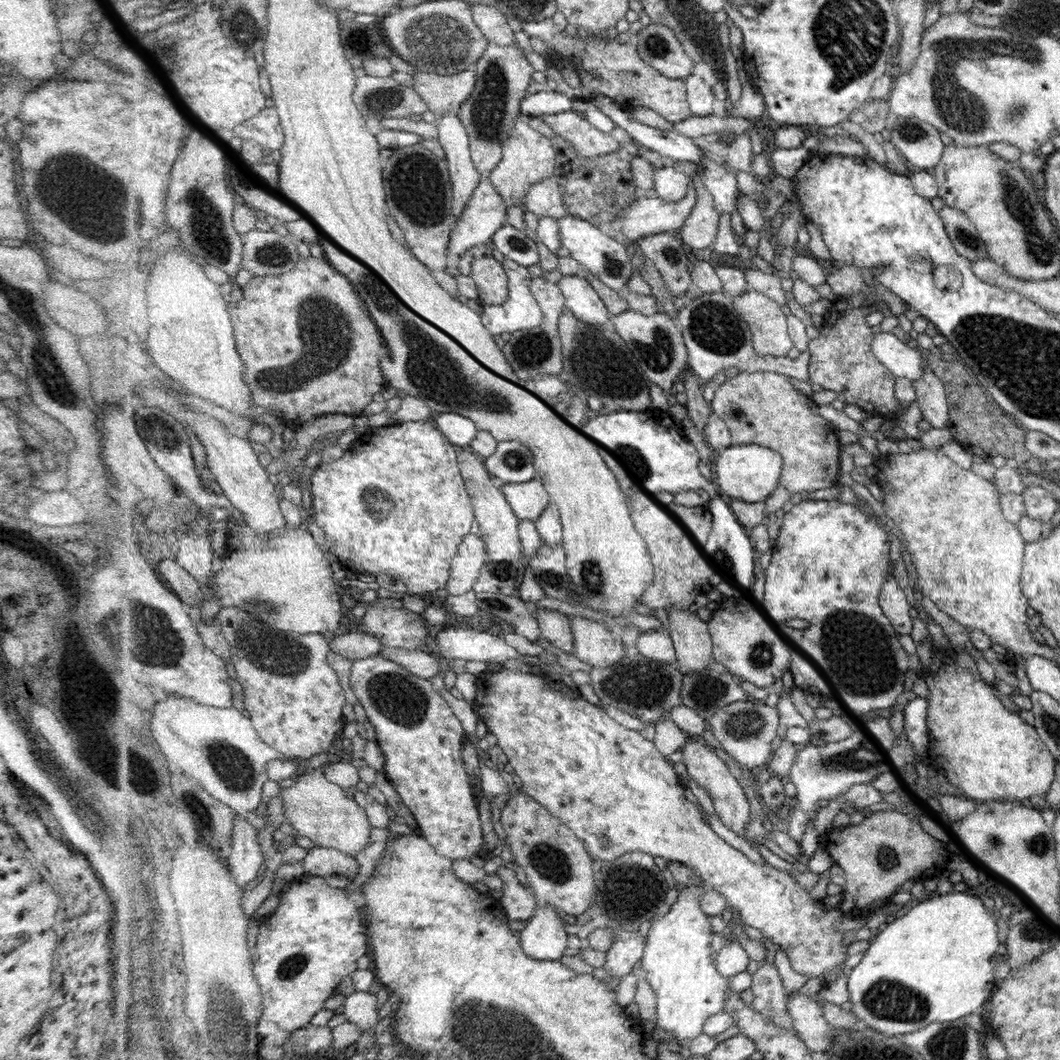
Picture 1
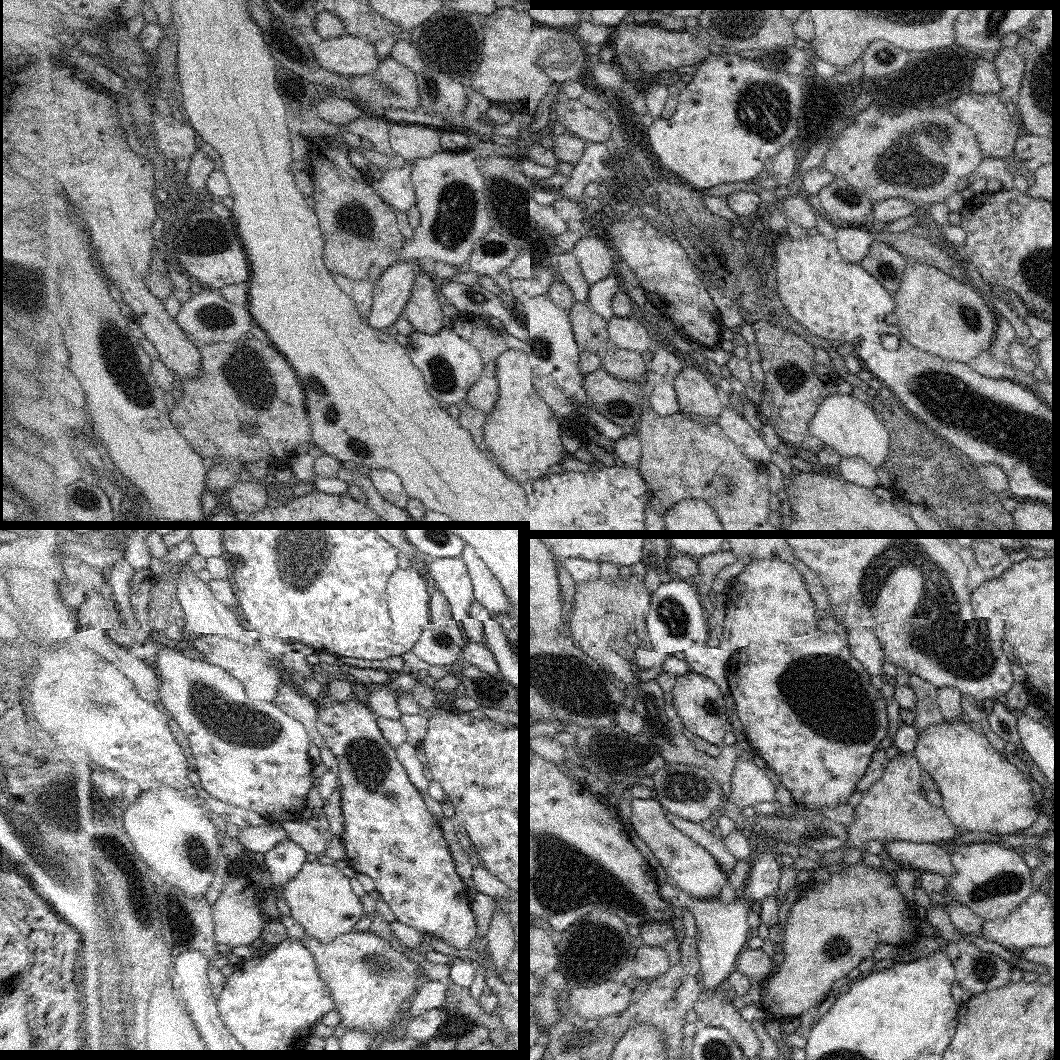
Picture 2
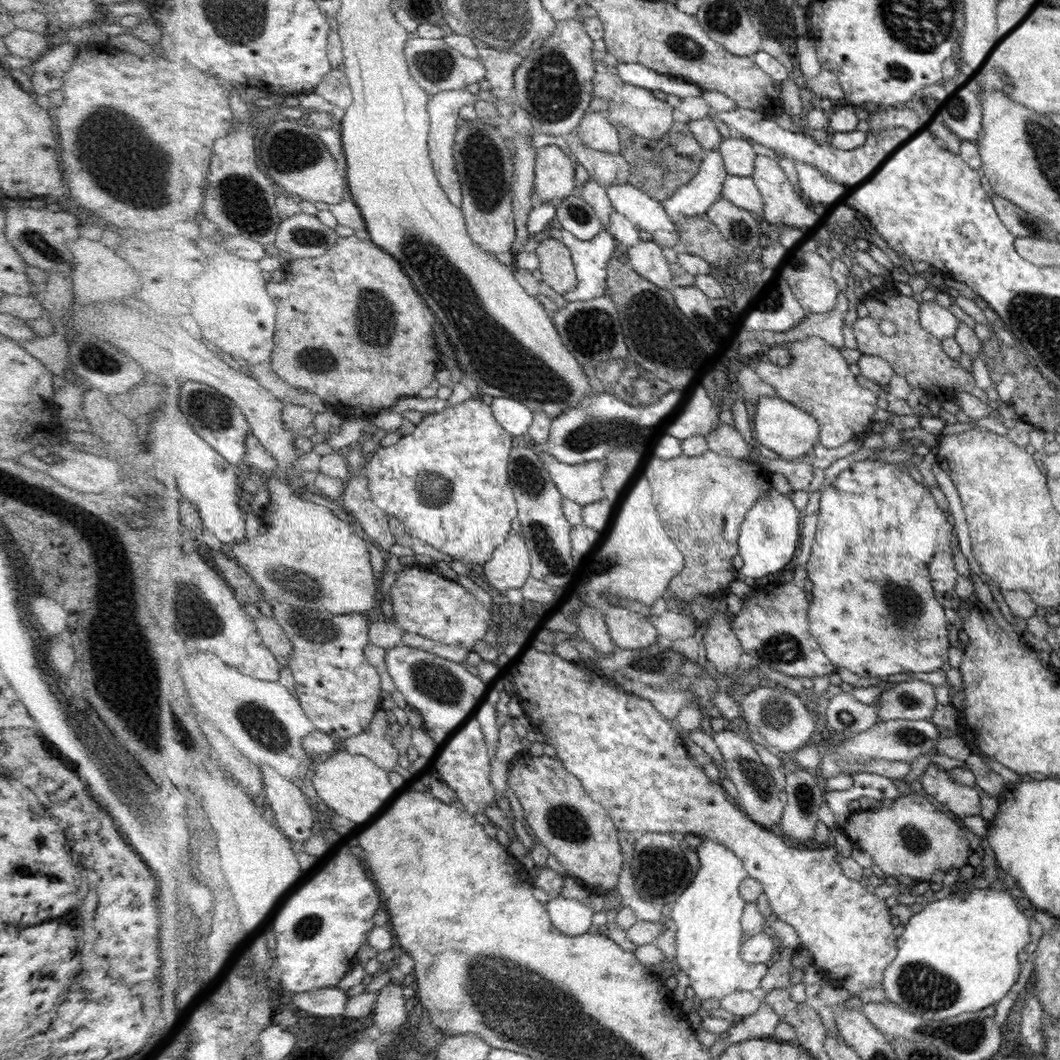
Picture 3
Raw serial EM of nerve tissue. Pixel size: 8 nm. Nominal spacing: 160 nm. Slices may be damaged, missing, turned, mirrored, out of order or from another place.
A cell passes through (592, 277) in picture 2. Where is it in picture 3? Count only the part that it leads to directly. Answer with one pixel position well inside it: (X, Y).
(740, 158)

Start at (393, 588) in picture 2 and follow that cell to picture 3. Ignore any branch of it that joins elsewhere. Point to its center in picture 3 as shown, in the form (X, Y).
(510, 568)

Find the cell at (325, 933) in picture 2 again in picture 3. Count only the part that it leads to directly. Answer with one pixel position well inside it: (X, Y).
(355, 788)

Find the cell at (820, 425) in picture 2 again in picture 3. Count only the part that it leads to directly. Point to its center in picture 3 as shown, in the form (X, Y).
(940, 322)

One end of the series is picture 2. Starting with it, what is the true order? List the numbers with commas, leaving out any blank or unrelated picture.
2, 1, 3

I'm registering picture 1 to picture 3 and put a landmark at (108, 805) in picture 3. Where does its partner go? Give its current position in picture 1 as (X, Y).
(66, 835)

